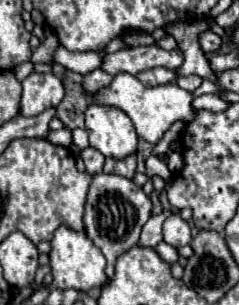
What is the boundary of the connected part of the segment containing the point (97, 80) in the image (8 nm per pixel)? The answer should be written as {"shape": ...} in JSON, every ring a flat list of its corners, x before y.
{"shape":[[98,68,98,70,90,72,88,76,84,76,84,90,88,94,92,94,92,92,96,92,100,88,106,88,110,84,112,84,112,76,108,72,104,72,102,68]]}

